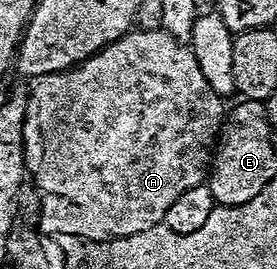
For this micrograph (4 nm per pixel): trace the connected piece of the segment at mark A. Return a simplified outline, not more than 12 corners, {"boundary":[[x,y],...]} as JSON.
{"boundary":[[125,33],[37,78],[51,198],[127,237],[207,180],[228,105]]}

